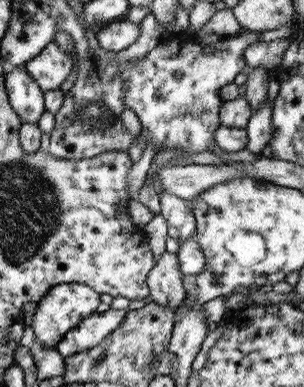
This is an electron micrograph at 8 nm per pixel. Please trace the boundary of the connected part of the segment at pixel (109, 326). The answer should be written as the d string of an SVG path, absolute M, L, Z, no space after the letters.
M109 309L100 314L93 313L84 318L75 328L66 332L54 347L55 351L65 357L96 346L118 328L120 322L125 320L127 312L128 310Z

